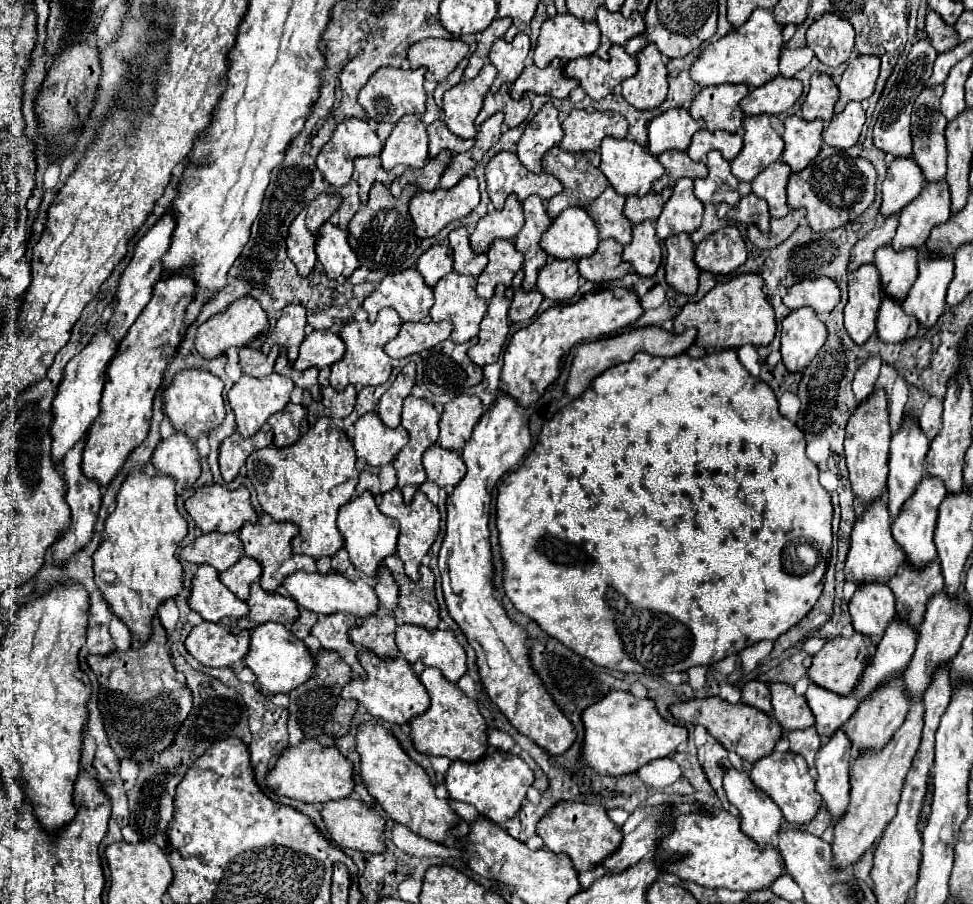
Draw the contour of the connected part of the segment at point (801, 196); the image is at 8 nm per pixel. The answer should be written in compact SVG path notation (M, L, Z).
M823 144L817 158L801 172L795 172L787 184L787 196L791 208L805 208L807 220L813 232L835 230L857 216L861 216L875 200L877 172L873 164L861 156L851 156L847 150L839 150Z

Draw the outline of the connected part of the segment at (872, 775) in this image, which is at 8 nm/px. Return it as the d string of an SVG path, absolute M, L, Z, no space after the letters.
M911 704L905 724L895 732L893 740L877 754L861 754L851 764L851 804L847 814L835 824L833 858L839 868L845 868L859 860L859 856L875 844L883 834L891 818L897 814L897 804L905 776L911 768L911 760L921 744L923 730L923 704Z

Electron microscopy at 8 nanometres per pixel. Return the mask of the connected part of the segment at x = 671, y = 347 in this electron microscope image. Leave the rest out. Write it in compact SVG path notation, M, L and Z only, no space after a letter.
M647 326L647 328L637 328L625 334L617 334L617 336L609 336L609 338L601 338L595 342L585 342L577 346L573 364L571 364L571 372L569 372L569 380L565 384L565 394L571 398L579 398L593 382L593 378L597 378L601 372L605 372L607 368L621 364L621 362L629 362L639 350L647 352L651 356L675 356L675 354L683 354L697 338L695 328L685 330L683 334L673 334L673 332L665 332L659 326Z

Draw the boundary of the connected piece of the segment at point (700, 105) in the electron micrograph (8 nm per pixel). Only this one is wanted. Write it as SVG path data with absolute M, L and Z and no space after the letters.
M723 84L701 88L695 96L689 112L693 118L703 118L711 132L727 130L735 134L743 124L743 112L739 102L749 94L745 84Z

